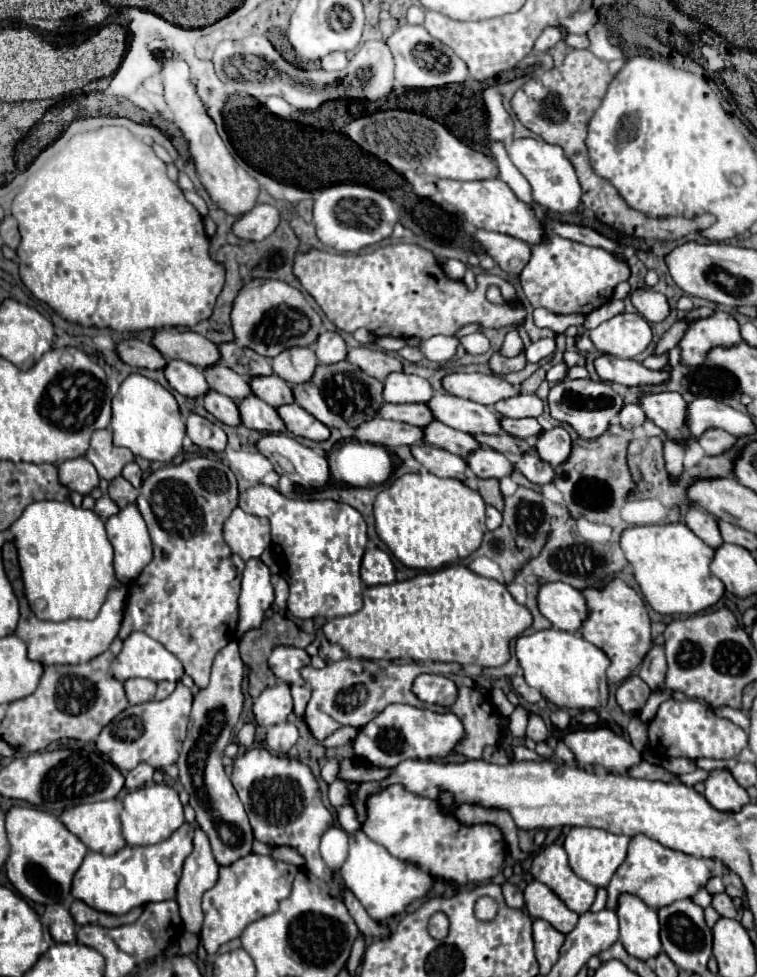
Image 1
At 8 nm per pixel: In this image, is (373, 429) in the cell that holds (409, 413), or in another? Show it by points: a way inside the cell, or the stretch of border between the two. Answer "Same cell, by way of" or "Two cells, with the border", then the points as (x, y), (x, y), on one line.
Two cells, with the border (377, 415), (388, 420), (405, 422), (406, 424), (411, 424), (412, 426), (423, 427)

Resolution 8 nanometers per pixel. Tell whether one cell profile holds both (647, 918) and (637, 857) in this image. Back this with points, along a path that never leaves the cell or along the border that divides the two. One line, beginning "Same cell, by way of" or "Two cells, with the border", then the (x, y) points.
Two cells, with the border (615, 909), (617, 908), (618, 896), (628, 893), (639, 896), (639, 899), (642, 899), (650, 908), (654, 908), (657, 911)

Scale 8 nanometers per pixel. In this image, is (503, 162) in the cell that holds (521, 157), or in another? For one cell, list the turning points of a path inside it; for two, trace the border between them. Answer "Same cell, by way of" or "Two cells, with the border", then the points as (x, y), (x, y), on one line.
Two cells, with the border (506, 148), (512, 164), (530, 183), (531, 195), (537, 207)

